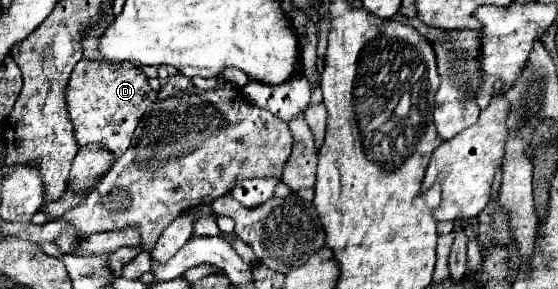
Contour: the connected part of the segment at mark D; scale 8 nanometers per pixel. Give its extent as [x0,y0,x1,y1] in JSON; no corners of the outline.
[67,59,157,157]

